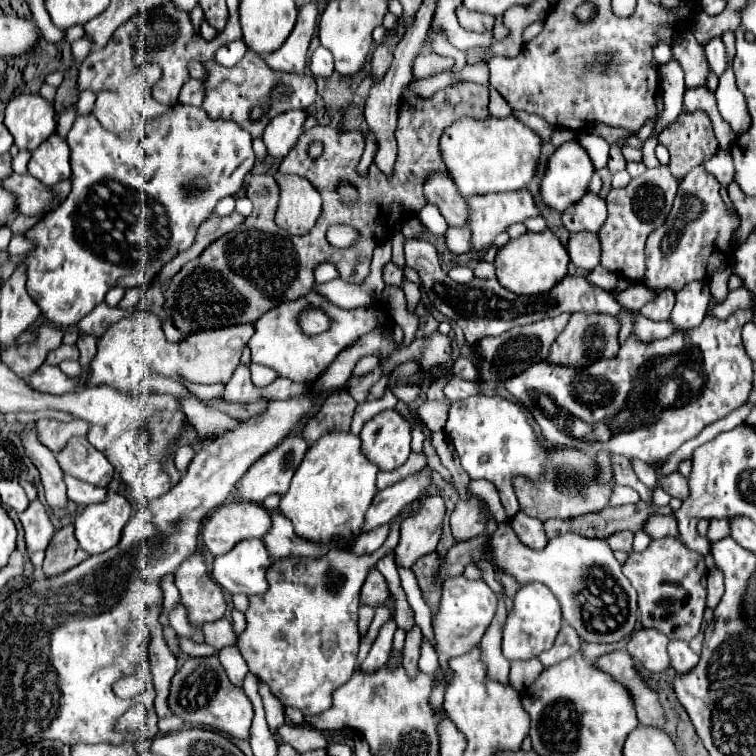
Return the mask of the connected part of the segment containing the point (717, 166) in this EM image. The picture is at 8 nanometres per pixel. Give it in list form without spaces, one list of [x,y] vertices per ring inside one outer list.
[[[718,151],[712,159],[708,159],[706,163],[704,163],[704,169],[708,171],[708,173],[712,173],[720,183],[722,183],[722,187],[728,187],[734,179],[734,169],[732,169],[734,165],[732,165],[732,161],[730,161],[730,153],[728,151]]]

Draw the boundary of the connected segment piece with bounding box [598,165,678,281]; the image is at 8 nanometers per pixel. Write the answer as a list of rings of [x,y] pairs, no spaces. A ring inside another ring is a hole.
[[[666,165],[646,169],[640,177],[632,179],[628,187],[624,189],[612,189],[606,197],[608,201],[608,219],[606,225],[602,225],[598,237],[602,243],[602,265],[610,271],[630,279],[630,281],[642,281],[644,279],[644,243],[648,235],[666,221],[674,197],[678,191],[678,181],[670,173]]]

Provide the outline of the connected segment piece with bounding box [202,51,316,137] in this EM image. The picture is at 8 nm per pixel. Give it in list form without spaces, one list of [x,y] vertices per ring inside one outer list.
[[[248,51],[246,57],[230,69],[210,61],[206,63],[206,75],[206,99],[202,105],[204,111],[214,119],[236,121],[252,137],[262,137],[270,117],[290,109],[308,109],[316,99],[316,79],[310,73],[274,71],[254,51]]]

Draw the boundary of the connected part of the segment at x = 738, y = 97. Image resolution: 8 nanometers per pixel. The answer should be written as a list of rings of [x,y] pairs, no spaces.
[[[728,69],[720,77],[720,85],[716,89],[716,99],[718,99],[718,109],[720,109],[720,115],[724,117],[724,121],[730,123],[730,127],[736,135],[742,135],[750,127],[750,115],[746,109],[746,101],[734,81],[736,81],[734,73],[732,73],[732,69]]]

